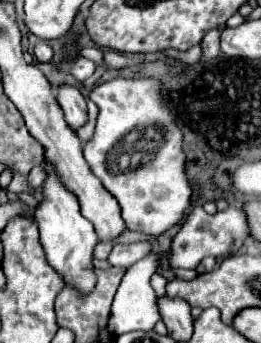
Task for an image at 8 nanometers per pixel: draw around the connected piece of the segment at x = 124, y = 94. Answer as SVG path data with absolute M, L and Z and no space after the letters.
M112 78L112 80L96 86L90 92L90 100L98 106L98 120L96 120L96 128L94 128L92 138L84 144L84 158L88 160L92 174L96 174L102 180L104 188L108 188L110 194L118 200L118 204L122 208L122 218L126 222L126 228L128 230L140 230L140 232L146 232L146 234L160 236L166 230L170 230L172 226L180 224L182 218L184 218L184 214L186 214L186 210L190 208L190 202L192 202L192 186L190 186L188 176L186 176L186 154L182 150L182 136L184 134L182 134L182 130L176 124L176 114L168 106L168 90L164 88L164 84L160 80L156 80L156 78Z

